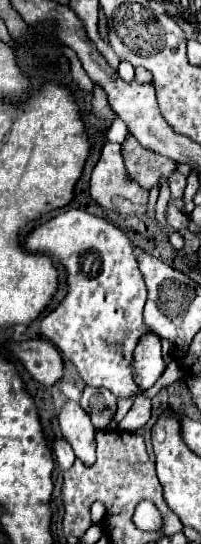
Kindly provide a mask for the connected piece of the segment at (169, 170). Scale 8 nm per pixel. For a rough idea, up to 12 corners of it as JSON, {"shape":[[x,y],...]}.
{"shape":[[127,135],[121,151],[129,177],[145,191],[177,171],[173,159]]}

